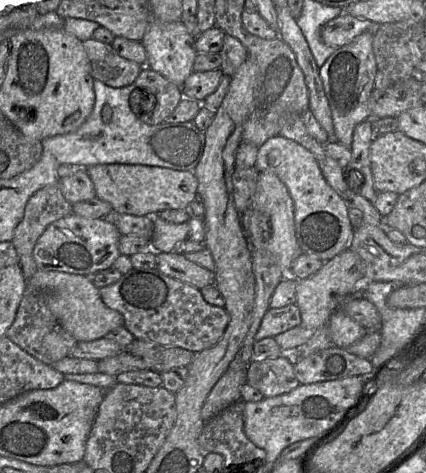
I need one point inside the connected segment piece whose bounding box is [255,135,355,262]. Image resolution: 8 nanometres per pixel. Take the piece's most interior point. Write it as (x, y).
(323, 229)

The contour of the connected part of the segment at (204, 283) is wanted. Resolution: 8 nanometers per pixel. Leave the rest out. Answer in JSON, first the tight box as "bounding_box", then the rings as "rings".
{"bounding_box":[157,252,215,289],"rings":[[[157,252],[157,269],[176,280],[190,284],[198,289],[212,286],[215,283],[214,273],[175,252]]]}

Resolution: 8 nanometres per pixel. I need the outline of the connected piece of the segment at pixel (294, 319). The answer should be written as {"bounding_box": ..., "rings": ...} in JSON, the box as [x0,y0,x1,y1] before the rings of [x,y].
{"bounding_box":[255,304,301,341],"rings":[[[297,304],[270,308],[262,319],[255,341],[268,337],[274,338],[299,325],[301,325],[301,312]]]}

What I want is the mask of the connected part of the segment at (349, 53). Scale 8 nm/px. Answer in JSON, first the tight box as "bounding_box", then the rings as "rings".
{"bounding_box":[319,29,377,150],"rings":[[[375,29],[363,32],[350,43],[337,48],[319,69],[333,119],[333,141],[337,141],[350,150],[355,127],[365,120],[372,119],[369,98],[374,89],[377,74],[376,58],[373,52],[374,32]]]}

